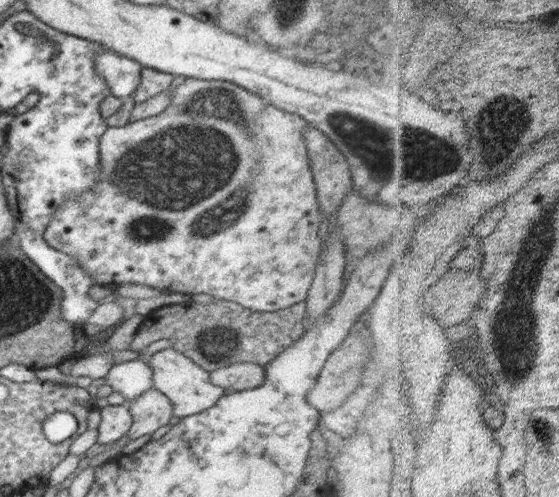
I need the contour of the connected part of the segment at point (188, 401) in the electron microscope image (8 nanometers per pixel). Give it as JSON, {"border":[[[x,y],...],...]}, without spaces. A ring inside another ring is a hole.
{"border":[[[174,347],[154,353],[150,357],[149,364],[152,367],[154,387],[171,400],[173,413],[177,417],[184,418],[201,413],[213,407],[217,400],[226,394],[226,389],[217,387],[210,380],[210,372]]]}

